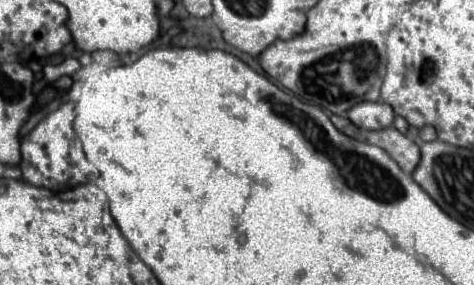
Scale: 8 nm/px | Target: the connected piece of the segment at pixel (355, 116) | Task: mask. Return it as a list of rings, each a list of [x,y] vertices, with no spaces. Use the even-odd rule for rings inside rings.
[[[361,102],[347,112],[347,118],[365,130],[381,130],[393,124],[393,108],[385,102]]]

